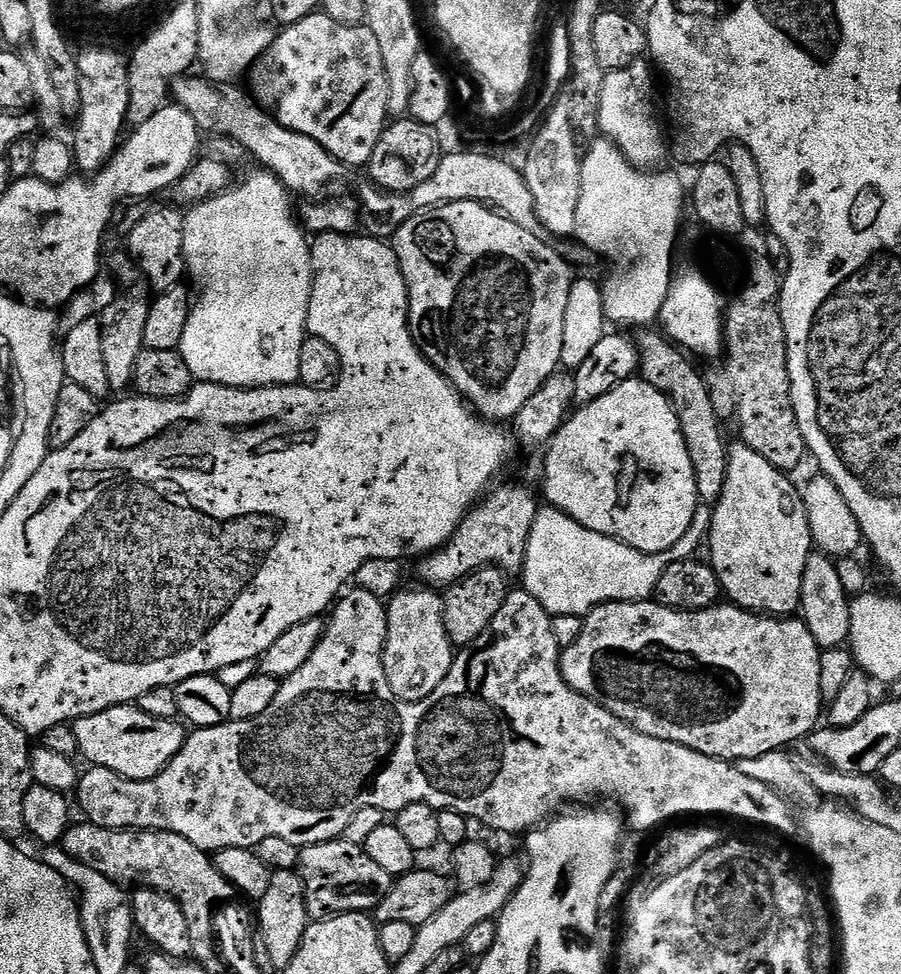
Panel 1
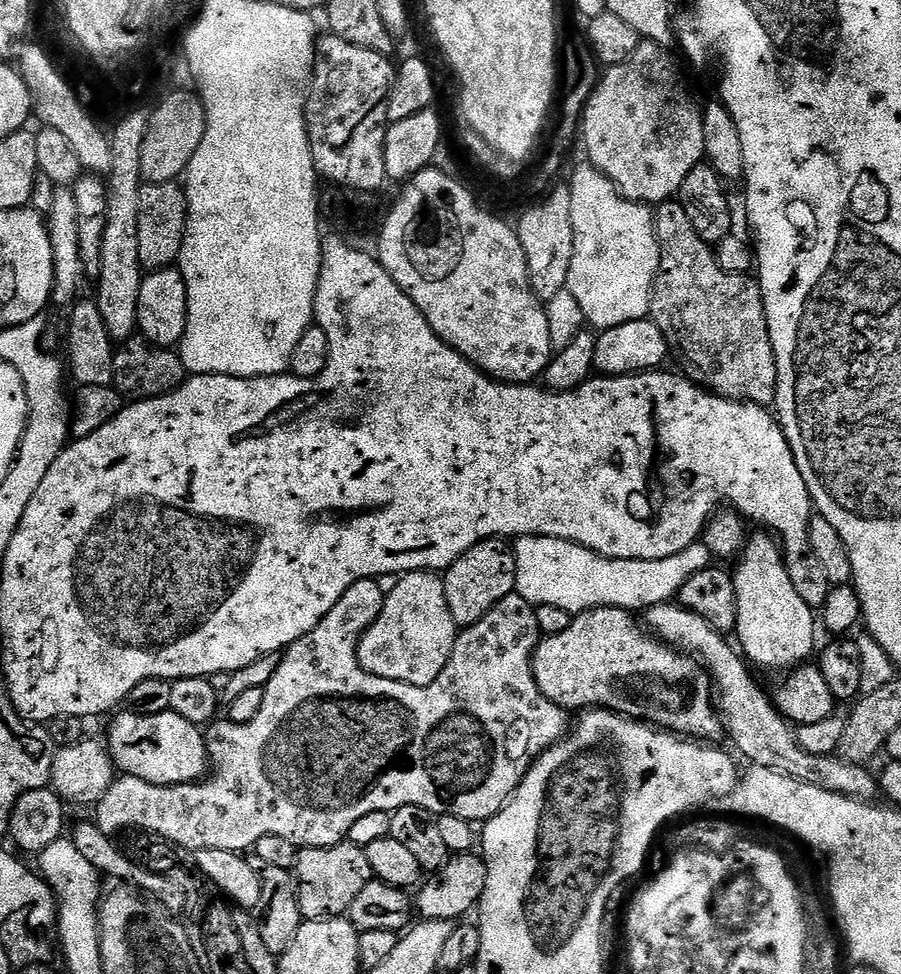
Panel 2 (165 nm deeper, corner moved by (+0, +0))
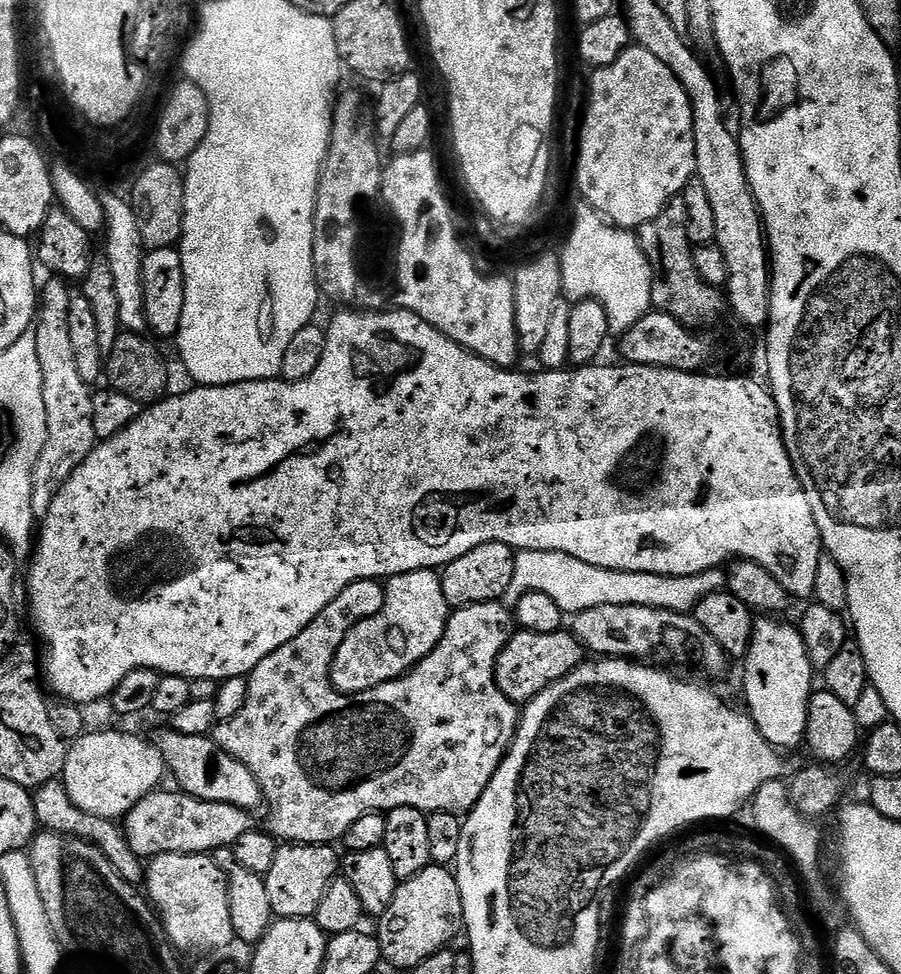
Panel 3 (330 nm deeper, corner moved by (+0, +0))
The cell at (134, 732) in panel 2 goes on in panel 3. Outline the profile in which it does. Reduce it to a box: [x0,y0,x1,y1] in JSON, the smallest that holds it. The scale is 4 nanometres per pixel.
[158,730,265,810]

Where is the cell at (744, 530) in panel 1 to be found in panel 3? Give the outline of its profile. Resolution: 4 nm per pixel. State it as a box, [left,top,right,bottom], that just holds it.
[742,618,814,748]

